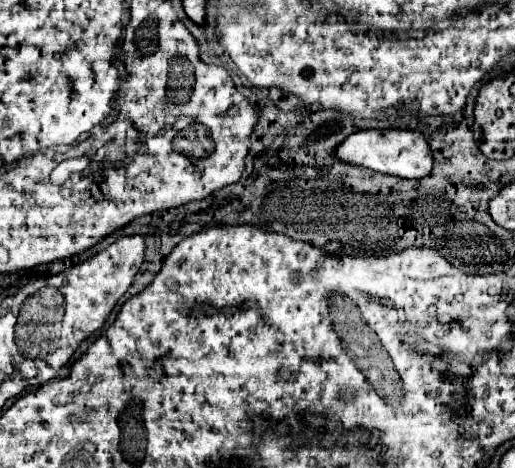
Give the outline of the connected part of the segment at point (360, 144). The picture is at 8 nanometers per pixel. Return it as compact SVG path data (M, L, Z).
M383 128L383 130L359 130L351 134L339 148L337 158L347 164L365 166L375 172L399 176L399 178L423 178L431 172L433 158L431 148L419 130L401 130L401 128Z

